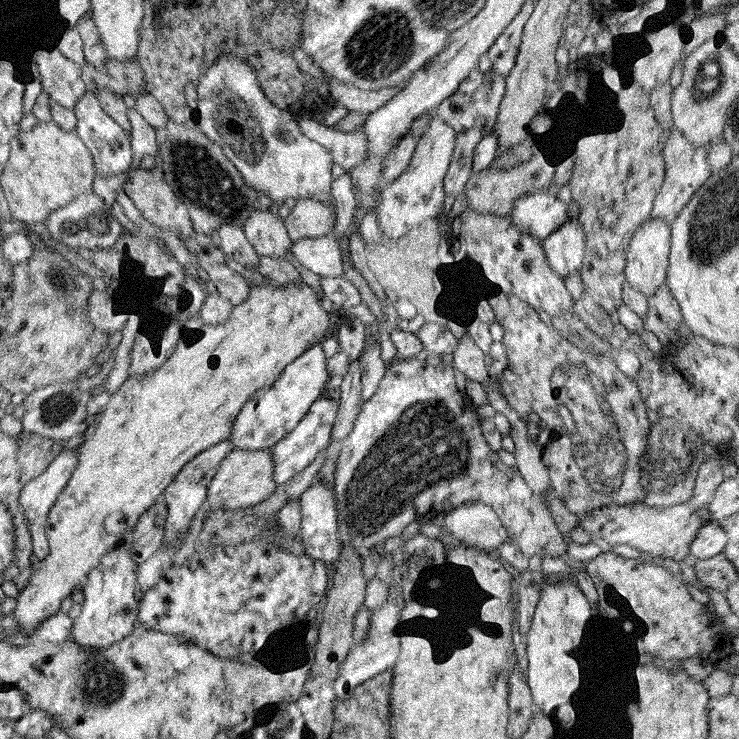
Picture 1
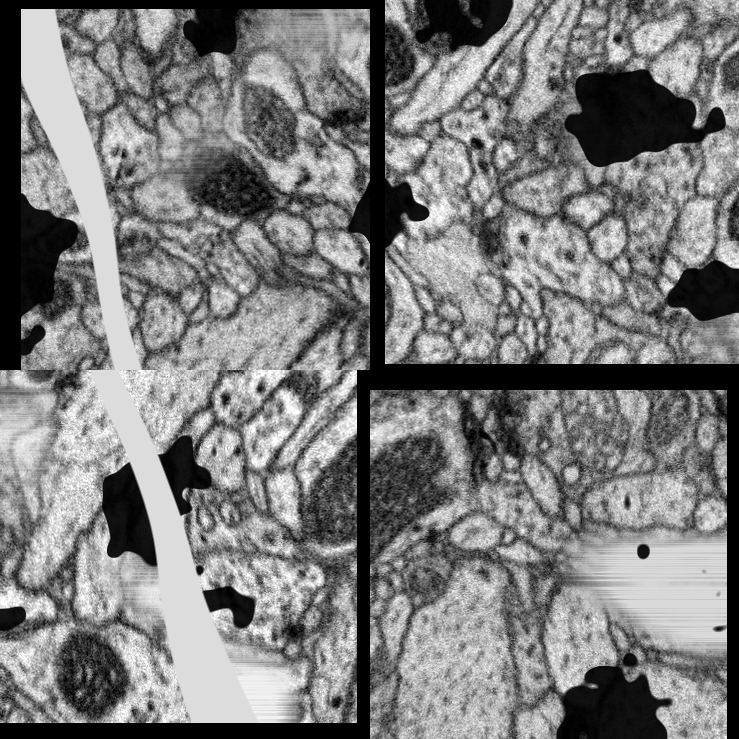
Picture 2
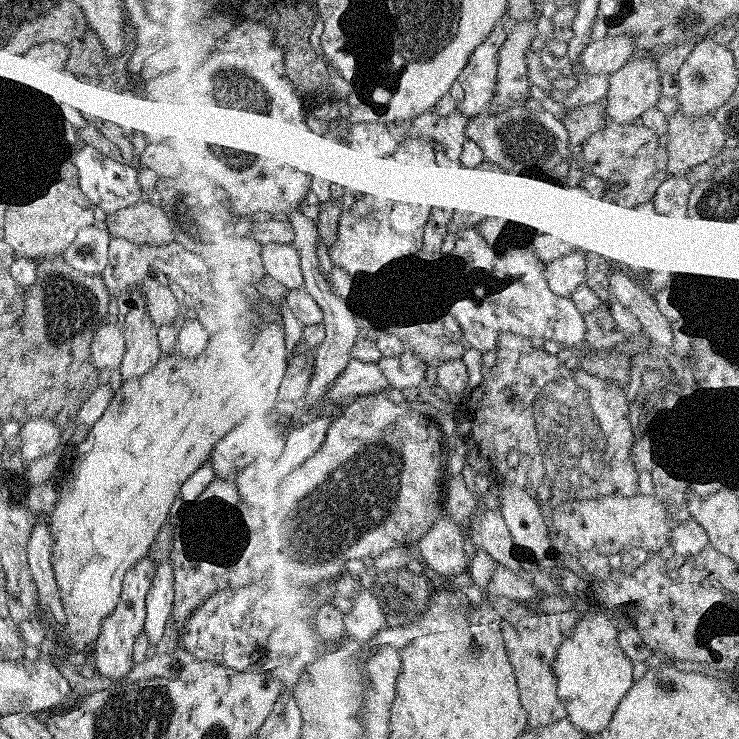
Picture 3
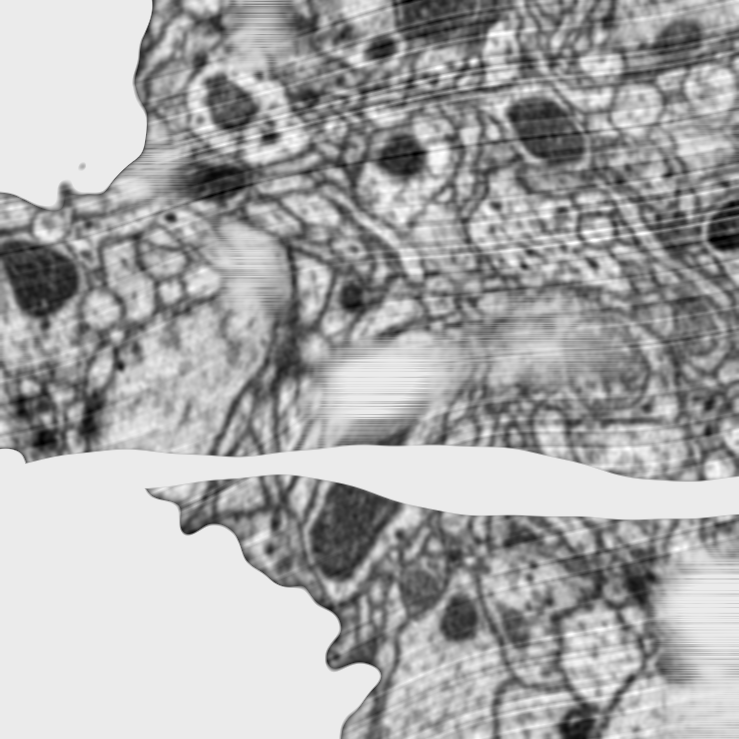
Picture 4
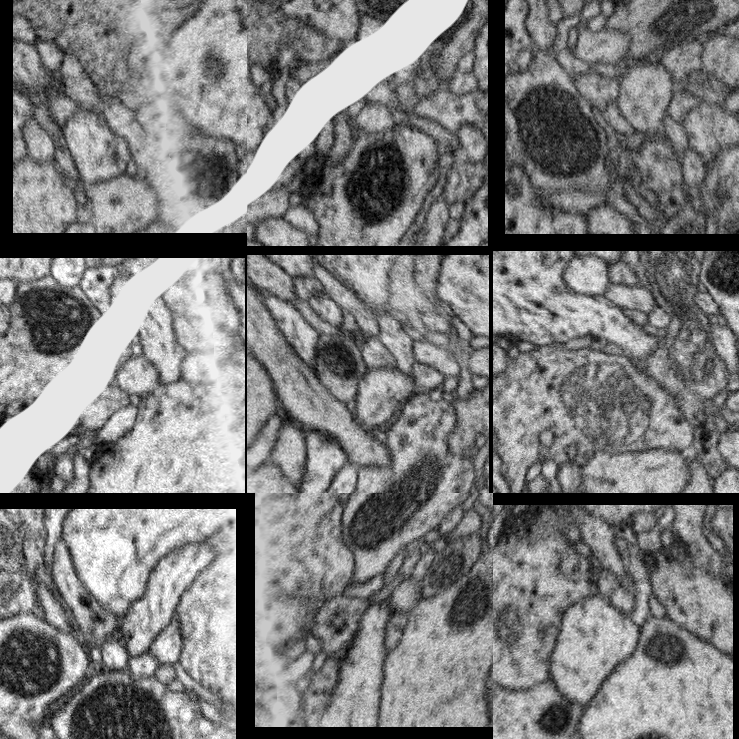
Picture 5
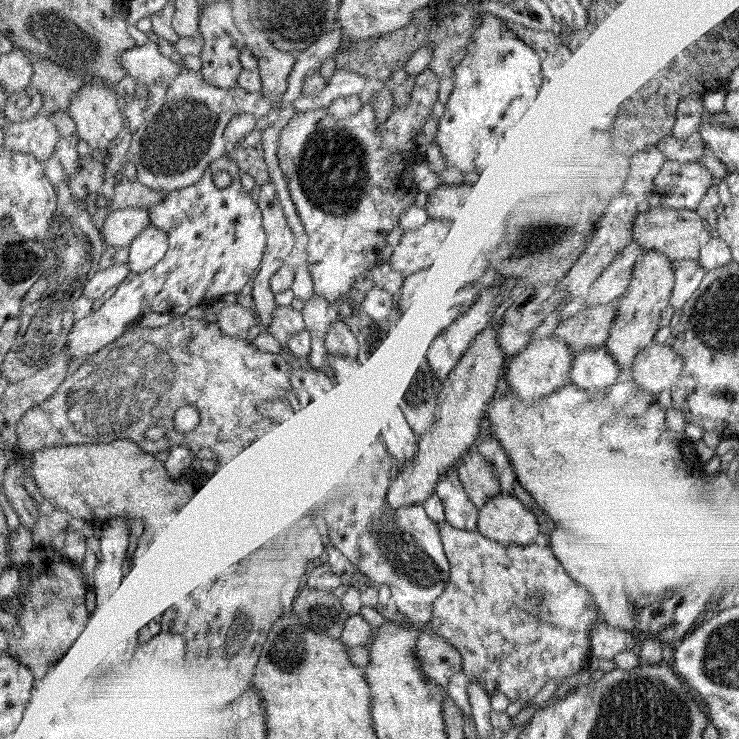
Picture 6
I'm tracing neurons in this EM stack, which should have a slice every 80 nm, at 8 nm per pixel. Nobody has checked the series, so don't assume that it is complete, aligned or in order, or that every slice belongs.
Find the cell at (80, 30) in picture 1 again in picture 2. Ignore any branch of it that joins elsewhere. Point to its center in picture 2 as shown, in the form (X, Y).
(136, 72)

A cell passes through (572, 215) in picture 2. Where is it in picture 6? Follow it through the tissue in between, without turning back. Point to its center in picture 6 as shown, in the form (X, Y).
(120, 228)

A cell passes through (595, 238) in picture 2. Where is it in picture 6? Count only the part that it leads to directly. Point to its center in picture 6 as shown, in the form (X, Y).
(148, 248)

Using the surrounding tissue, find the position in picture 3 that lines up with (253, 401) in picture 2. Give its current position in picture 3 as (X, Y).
(247, 455)

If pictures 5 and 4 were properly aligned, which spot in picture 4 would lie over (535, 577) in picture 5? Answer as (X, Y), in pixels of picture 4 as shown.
(533, 578)

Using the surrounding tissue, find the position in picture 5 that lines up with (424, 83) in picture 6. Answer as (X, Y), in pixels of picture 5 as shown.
(275, 66)

